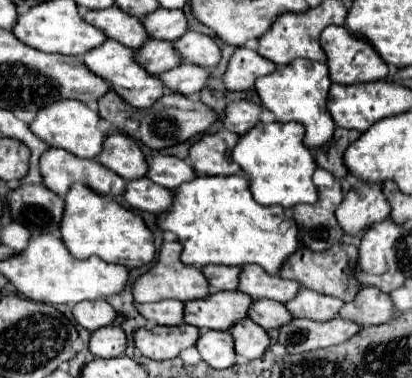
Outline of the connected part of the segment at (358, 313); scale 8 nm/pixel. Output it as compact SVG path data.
M363 287L353 301L339 309L339 317L353 321L357 325L381 325L393 315L391 297L387 293L375 291L375 287Z

